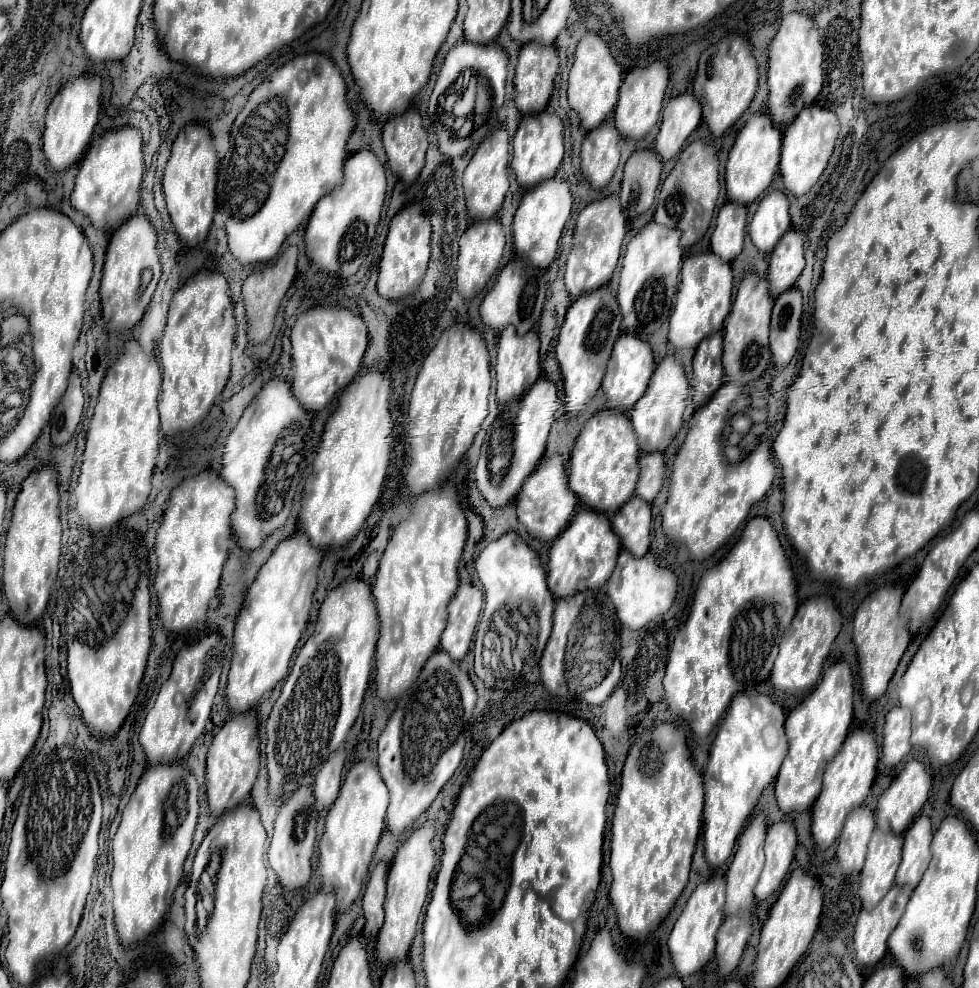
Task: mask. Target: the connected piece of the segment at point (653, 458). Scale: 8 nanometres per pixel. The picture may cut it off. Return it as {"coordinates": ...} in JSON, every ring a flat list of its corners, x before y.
{"coordinates":[[646,453,640,457,640,479,636,495,648,503,654,501,664,483,664,459,662,453]]}

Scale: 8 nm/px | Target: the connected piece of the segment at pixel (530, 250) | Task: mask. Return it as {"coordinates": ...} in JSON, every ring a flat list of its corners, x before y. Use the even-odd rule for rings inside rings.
{"coordinates":[[552,177,536,187,532,187,530,191,524,193,520,207,514,215,514,223,512,223,512,233,514,233,514,253,518,259,524,259,526,263,530,263,532,267,538,269,546,269,558,249,558,239,562,235,562,229,570,217,572,211,572,195,570,195,570,187,564,179,560,177]]}

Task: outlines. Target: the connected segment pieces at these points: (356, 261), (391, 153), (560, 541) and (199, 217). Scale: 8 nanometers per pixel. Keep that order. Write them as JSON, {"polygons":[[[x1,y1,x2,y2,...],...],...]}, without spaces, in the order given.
{"polygons":[[[358,151,346,159,344,183,316,205,304,235,308,259,338,277,354,275,368,255,386,197,384,165,372,151]],[[410,107,406,113,390,117,382,131,382,143,390,169,406,185,412,185,424,167,428,149,428,133,422,127,420,113]],[[582,511,574,515,568,529,564,529,550,547,550,559,548,559,550,591,554,593,556,599,562,599,586,589,602,587,616,567,618,553,620,553,620,539,616,539,608,515,596,511]],[[206,125,184,127,180,137,172,145,172,155,162,179,168,213,184,245,194,247,198,243,204,243,208,237,216,209,216,165,218,165,218,157,208,127]]]}

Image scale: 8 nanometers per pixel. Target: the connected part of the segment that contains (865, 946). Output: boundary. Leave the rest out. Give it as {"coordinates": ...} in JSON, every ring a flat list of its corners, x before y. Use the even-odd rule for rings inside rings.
{"coordinates":[[894,885,874,909,862,909,854,927,854,949,860,965,876,965,886,955,886,939,896,929,912,887]]}

